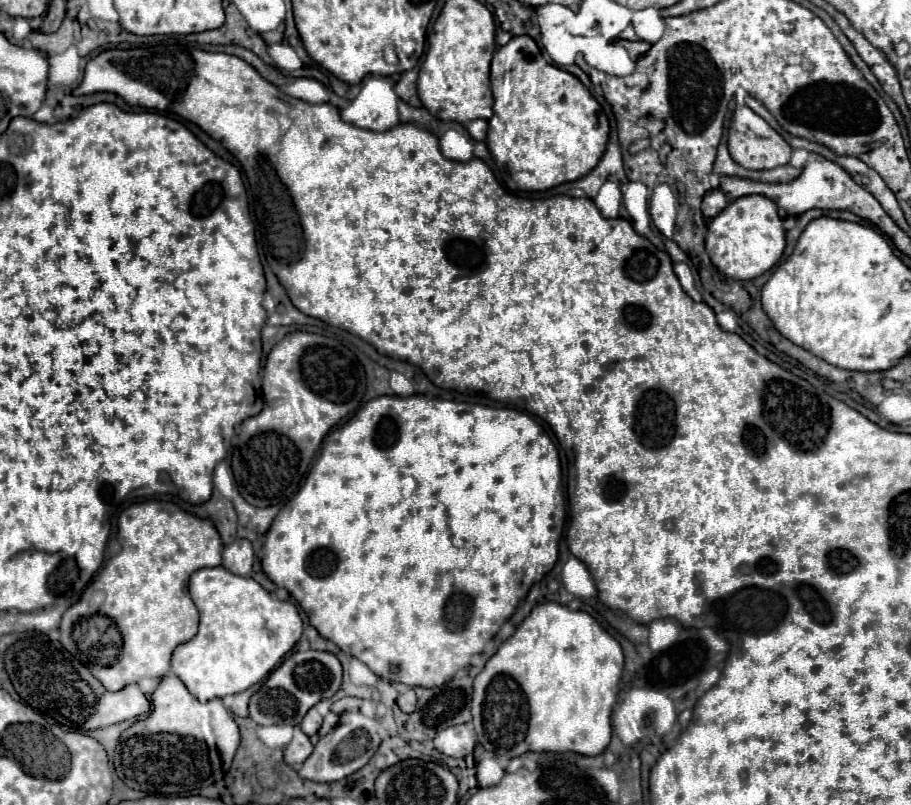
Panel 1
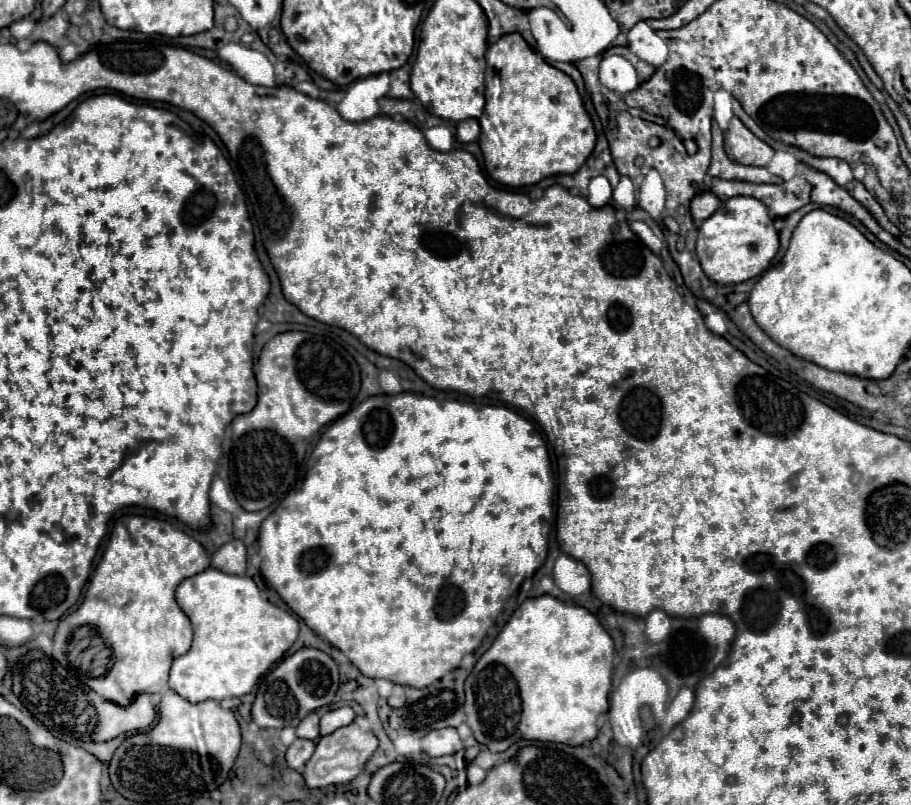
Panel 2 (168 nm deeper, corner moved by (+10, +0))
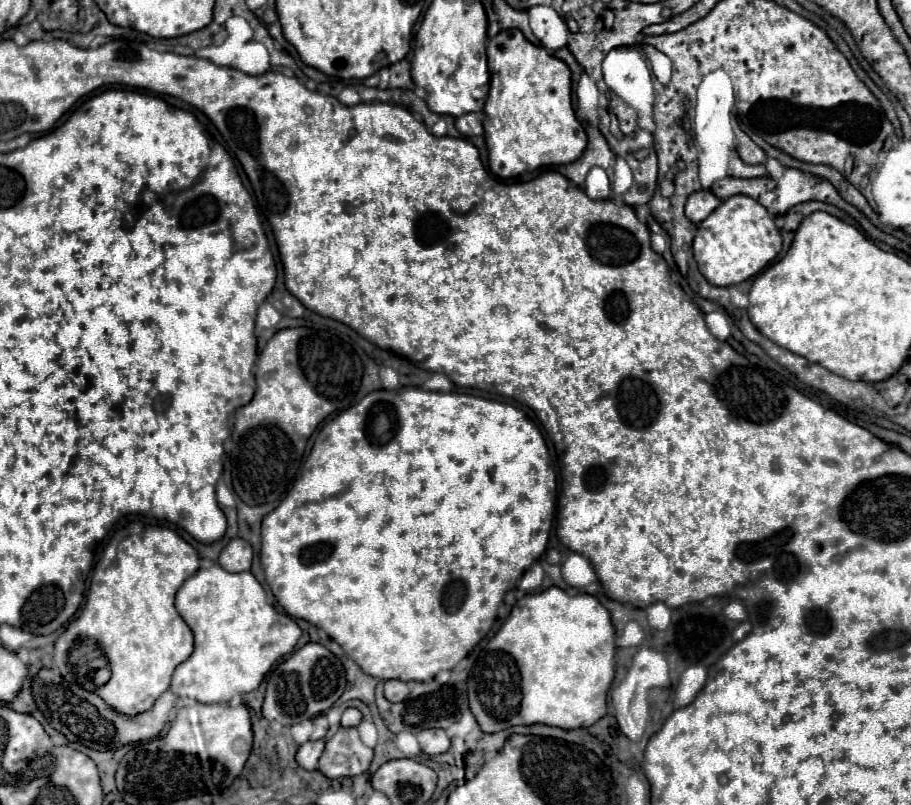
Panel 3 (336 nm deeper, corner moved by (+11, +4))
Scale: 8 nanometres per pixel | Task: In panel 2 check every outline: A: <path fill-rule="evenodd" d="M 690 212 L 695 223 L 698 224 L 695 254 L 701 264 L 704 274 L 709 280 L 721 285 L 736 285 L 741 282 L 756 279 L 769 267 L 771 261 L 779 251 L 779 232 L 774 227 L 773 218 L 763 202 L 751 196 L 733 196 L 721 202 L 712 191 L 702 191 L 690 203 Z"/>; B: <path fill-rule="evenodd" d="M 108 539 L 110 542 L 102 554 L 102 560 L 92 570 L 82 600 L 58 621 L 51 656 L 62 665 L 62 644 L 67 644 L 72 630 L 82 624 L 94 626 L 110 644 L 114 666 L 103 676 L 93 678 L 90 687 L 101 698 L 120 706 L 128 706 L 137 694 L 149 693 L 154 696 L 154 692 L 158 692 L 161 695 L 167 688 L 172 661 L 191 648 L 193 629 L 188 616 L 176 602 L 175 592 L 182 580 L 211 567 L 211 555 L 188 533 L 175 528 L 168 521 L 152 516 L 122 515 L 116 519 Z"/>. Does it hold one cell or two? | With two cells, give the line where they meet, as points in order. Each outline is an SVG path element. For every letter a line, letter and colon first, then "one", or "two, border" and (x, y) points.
A: two, border (721, 202), (710, 215), (698, 224)
B: one

